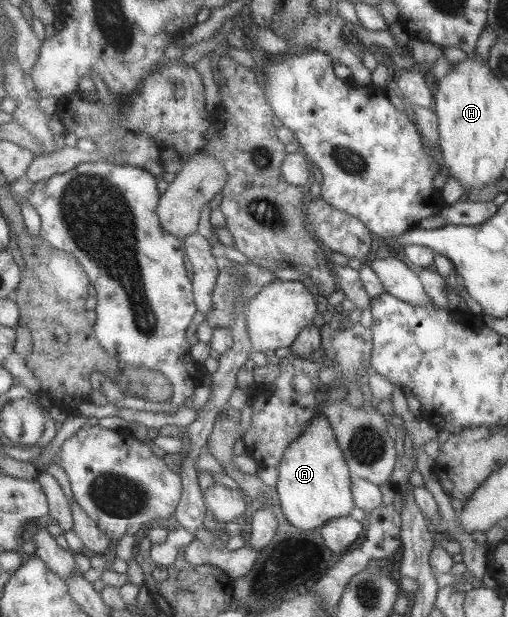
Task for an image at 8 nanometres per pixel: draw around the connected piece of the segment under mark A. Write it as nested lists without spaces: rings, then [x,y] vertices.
[[[318,414],[311,419],[306,430],[288,445],[277,468],[277,481],[273,486],[280,510],[292,527],[304,531],[319,529],[327,521],[349,516],[349,511],[354,508],[351,475],[324,415]]]

